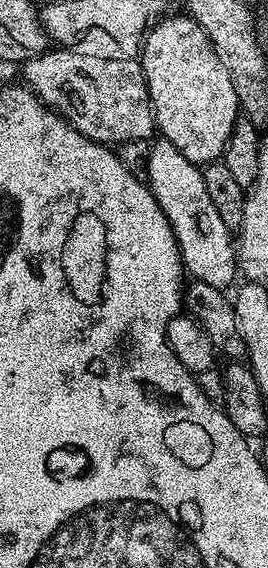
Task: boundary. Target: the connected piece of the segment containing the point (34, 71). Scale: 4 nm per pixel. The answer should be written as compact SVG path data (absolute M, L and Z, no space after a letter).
M58 47L57 52L46 50L41 55L24 61L24 83L48 108L58 112L75 130L79 130L89 140L106 146L120 146L129 140L148 141L155 132L153 107L149 101L149 91L145 72L137 58L91 58L91 54L70 52L68 48Z

